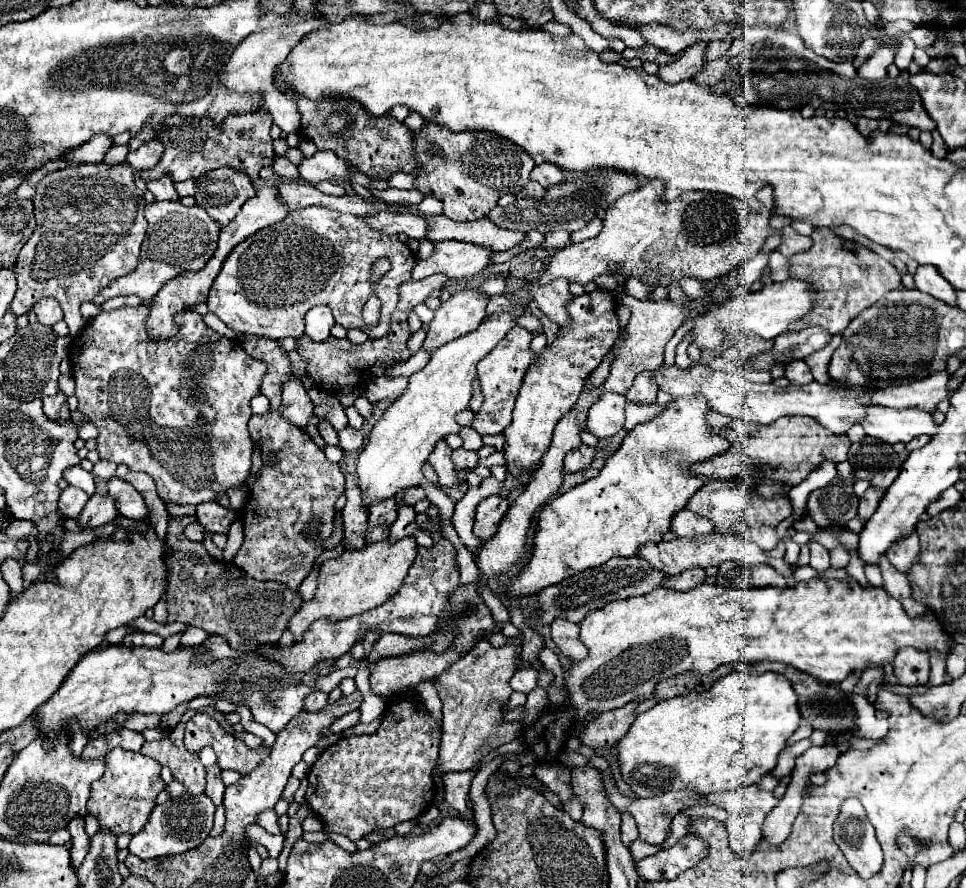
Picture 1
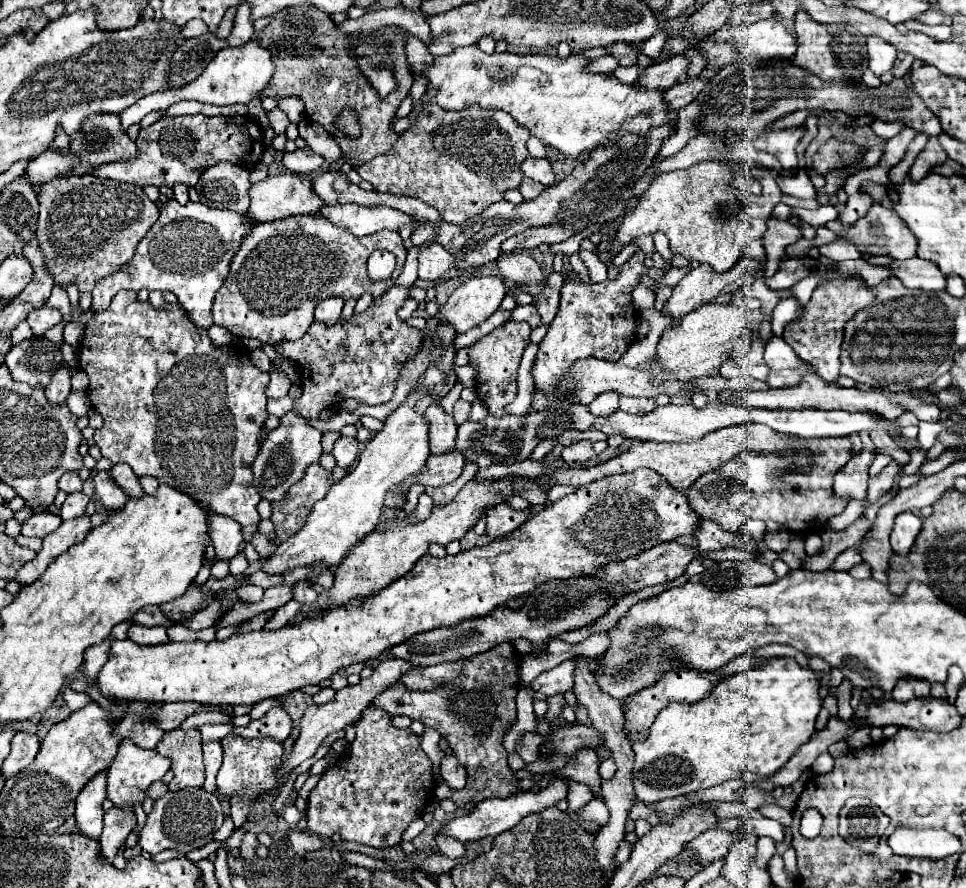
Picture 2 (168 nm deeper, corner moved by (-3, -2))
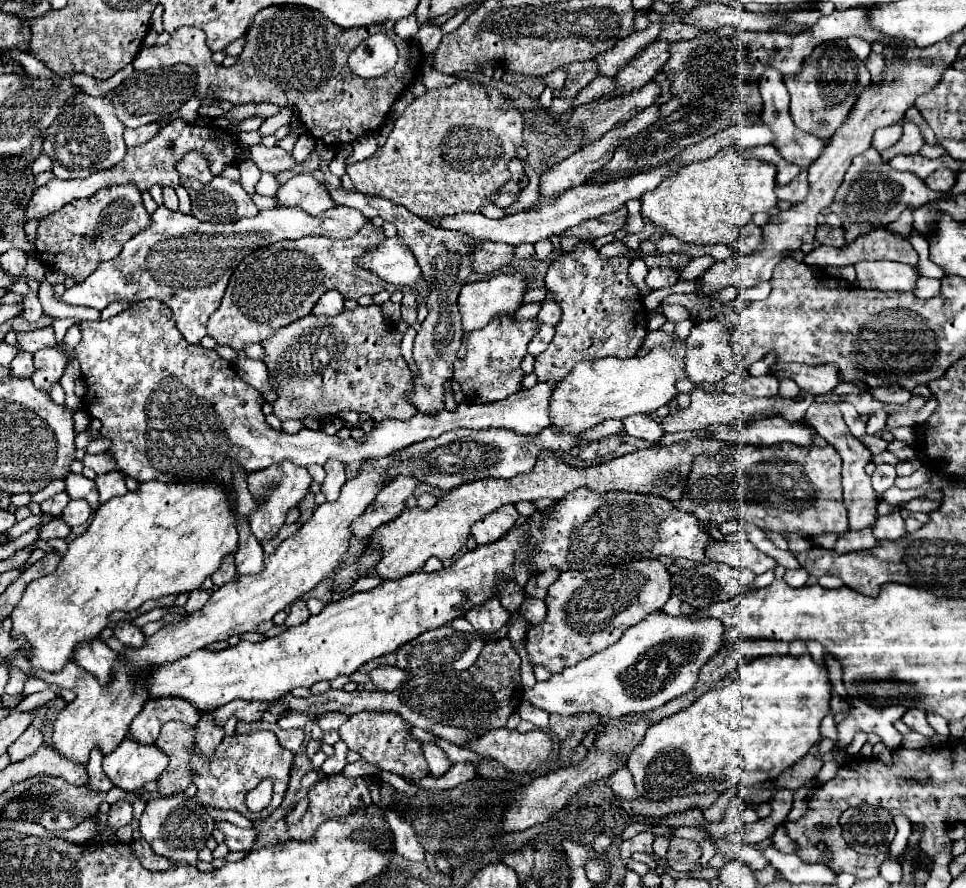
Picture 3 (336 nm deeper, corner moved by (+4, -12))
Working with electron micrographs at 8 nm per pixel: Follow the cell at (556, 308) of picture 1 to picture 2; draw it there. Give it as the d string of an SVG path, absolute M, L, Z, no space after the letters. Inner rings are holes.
M526 251L502 255L496 261L496 265L498 265L502 277L506 277L508 281L512 281L516 285L528 287L530 293L538 293L538 289L542 289L546 283L544 271Z

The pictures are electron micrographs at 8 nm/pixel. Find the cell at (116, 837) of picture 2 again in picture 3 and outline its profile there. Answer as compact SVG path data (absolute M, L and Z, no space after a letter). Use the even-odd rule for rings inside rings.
M117 801L111 805L109 811L109 827L115 831L127 823L131 823L133 819L133 805L129 801Z

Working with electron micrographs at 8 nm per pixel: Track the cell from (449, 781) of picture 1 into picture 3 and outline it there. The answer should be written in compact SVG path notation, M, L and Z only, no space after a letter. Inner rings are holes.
M431 741L431 743L423 743L421 749L423 749L423 757L425 757L425 761L427 761L429 771L431 771L433 777L445 775L445 773L449 771L449 767L453 765L453 763L449 761L449 757L447 757L433 741Z

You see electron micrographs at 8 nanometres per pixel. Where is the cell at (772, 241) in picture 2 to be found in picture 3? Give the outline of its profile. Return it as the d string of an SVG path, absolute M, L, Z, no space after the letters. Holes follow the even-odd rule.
M749 221L741 227L739 239L733 243L733 249L741 251L741 253L753 253L753 249L757 249L759 245L761 245L761 227L757 227L753 221Z

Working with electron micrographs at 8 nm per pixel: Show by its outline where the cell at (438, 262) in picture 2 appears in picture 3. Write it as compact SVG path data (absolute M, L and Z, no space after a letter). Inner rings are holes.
M397 235L387 237L373 251L367 251L361 257L357 257L357 265L375 273L387 283L407 287L407 289L417 287L417 281L421 277L421 269L413 253Z

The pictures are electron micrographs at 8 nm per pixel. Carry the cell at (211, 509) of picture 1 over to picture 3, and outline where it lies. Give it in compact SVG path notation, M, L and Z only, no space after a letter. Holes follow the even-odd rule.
M229 555L229 557L225 557L225 561L221 563L221 567L211 575L211 579L213 579L213 583L215 583L217 587L221 587L223 583L233 581L233 577L235 577L235 575L237 575L237 569L235 569L233 557Z

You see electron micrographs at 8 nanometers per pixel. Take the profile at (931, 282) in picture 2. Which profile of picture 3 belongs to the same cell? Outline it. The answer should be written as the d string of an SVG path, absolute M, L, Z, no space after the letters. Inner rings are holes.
M859 261L853 265L857 271L857 283L861 289L899 291L913 293L919 279L915 267L895 261Z

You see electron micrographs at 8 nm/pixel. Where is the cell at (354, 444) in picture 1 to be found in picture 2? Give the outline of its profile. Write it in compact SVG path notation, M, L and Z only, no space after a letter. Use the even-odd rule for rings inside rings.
M340 437L336 443L334 443L334 449L332 449L332 455L336 457L336 463L340 467L350 467L356 457L358 457L358 449L360 449L360 443L356 437Z

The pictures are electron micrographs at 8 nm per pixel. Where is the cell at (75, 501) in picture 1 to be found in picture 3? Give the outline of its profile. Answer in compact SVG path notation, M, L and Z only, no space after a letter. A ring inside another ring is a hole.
M77 499L77 501L69 501L69 505L65 507L61 517L65 523L75 527L75 525L83 525L91 517L91 513L93 513L93 509L89 507L89 503L83 499Z

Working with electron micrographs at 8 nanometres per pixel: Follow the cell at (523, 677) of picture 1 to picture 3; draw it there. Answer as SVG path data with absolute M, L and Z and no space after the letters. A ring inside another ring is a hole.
M663 611L653 613L645 621L623 631L623 635L619 637L617 643L595 653L593 657L581 659L573 667L565 667L563 673L551 675L547 681L537 683L533 689L523 693L523 699L529 701L537 709L543 709L547 713L559 713L559 715L577 715L577 713L595 711L603 719L607 719L607 717L617 719L617 717L631 715L631 713L645 713L649 709L665 705L667 701L671 701L695 687L701 665L687 663L687 649L703 649L703 633L725 633L725 629L723 629L723 623L713 617L699 617L699 615L671 617Z

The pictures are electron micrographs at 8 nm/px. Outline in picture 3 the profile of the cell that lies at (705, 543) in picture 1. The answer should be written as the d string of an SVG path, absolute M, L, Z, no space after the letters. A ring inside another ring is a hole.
M657 559L561 573L547 589L545 619L527 629L525 649L529 663L561 673L565 667L613 645L627 627L637 625L649 613L661 611L671 595L669 589L669 573Z

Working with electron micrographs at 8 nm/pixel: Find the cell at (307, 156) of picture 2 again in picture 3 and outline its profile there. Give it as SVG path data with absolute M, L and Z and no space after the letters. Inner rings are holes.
M253 145L251 147L251 161L261 169L261 171L267 171L267 173L281 173L281 171L287 171L287 169L295 169L295 161L291 157L291 153L283 151L281 147L265 147L265 145Z

